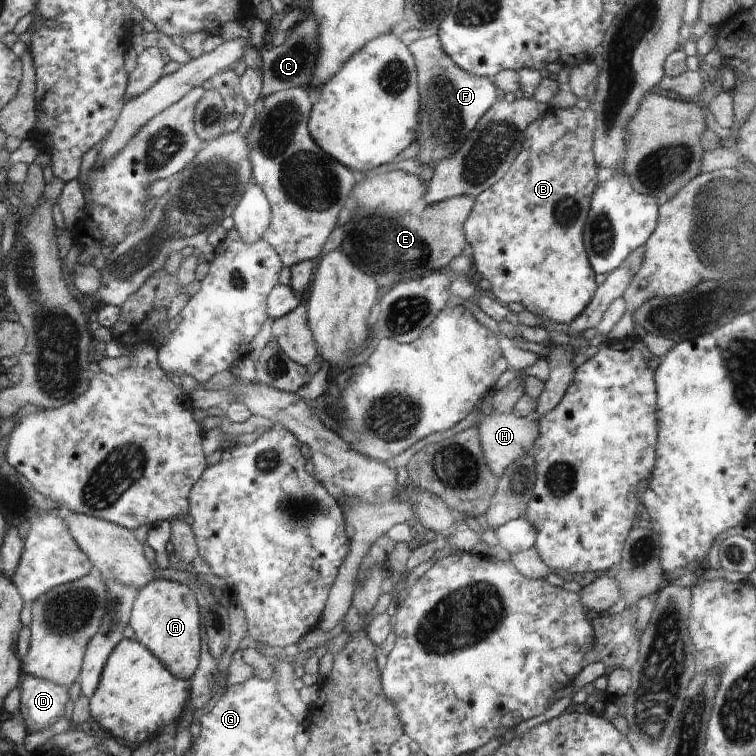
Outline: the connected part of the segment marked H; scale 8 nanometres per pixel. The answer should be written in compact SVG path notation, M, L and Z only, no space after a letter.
M534 410L527 417L516 416L513 412L500 414L485 412L478 420L477 428L481 437L481 448L484 450L486 464L494 470L494 476L502 476L506 472L506 466L516 462L524 455L528 455L534 449L540 435L540 414Z

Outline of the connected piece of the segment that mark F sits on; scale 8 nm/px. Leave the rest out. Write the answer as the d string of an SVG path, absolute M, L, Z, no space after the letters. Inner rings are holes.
M426 36L408 46L418 68L418 92L420 92L420 124L418 124L418 144L420 162L428 166L438 166L444 156L450 154L446 148L434 146L460 146L470 130L484 118L486 111L497 102L496 88L488 77L481 77L462 69L442 48L439 38ZM424 102L424 114L422 114Z

